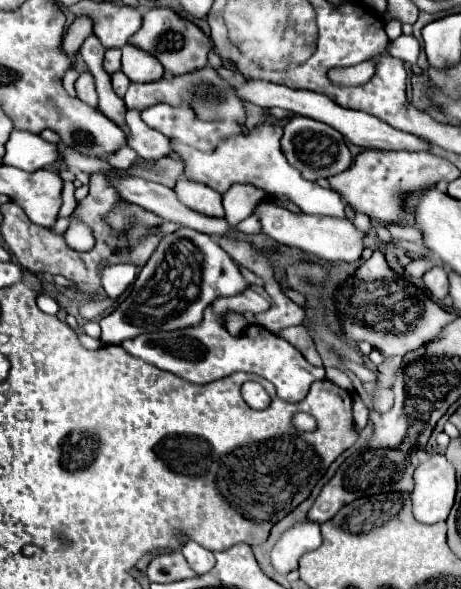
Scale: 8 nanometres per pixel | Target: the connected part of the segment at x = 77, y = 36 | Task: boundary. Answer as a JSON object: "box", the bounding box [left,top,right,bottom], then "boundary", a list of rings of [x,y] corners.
{"box":[61,16,93,58],"boundary":[[[85,16],[77,18],[77,20],[69,26],[69,30],[67,30],[67,34],[65,34],[63,42],[61,42],[61,50],[71,58],[73,54],[77,54],[77,52],[79,52],[81,44],[85,42],[85,38],[87,38],[89,34],[93,34],[91,20],[89,20],[89,18],[85,18]]]}

